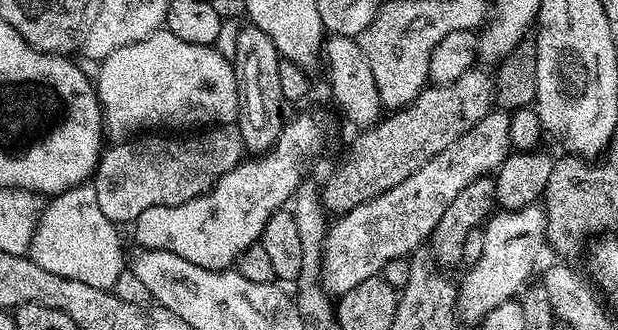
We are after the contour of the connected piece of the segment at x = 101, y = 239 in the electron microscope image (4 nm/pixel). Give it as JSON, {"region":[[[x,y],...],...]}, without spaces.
{"region":[[[86,182],[82,185],[76,185],[69,191],[57,193],[45,205],[41,211],[40,220],[36,224],[35,234],[32,235],[32,245],[28,252],[30,258],[48,273],[84,282],[96,289],[110,290],[115,287],[118,274],[125,271],[126,268],[126,256],[124,260],[122,240],[118,232],[120,232],[119,227],[99,209],[95,185]]]}

